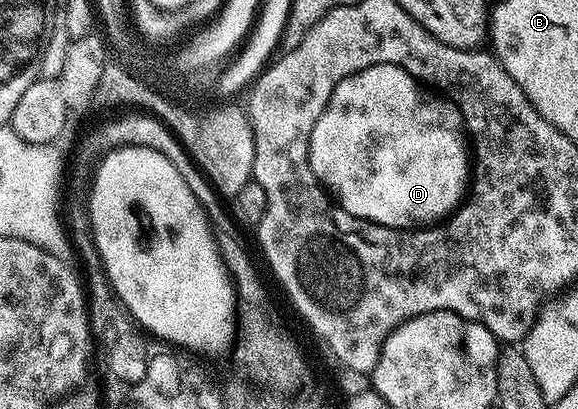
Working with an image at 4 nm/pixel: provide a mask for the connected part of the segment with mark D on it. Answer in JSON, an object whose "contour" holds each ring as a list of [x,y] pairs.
{"contour":[[[373,65],[359,73],[348,75],[340,83],[336,83],[336,91],[332,91],[320,119],[316,119],[316,123],[312,127],[310,169],[318,184],[330,194],[338,208],[348,211],[348,215],[356,215],[360,219],[384,227],[413,231],[419,227],[429,227],[441,222],[457,210],[460,202],[468,193],[468,182],[472,177],[472,153],[468,148],[468,134],[462,123],[462,112],[451,101],[446,100],[437,92],[423,87],[413,75],[398,65]]]}

